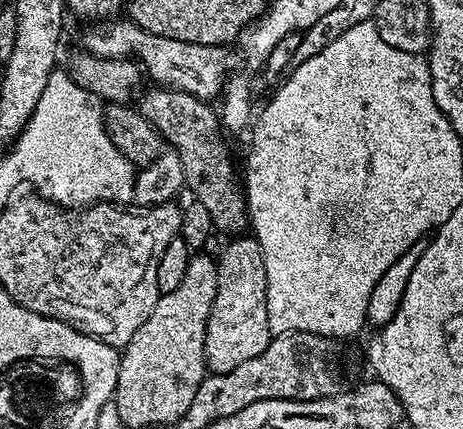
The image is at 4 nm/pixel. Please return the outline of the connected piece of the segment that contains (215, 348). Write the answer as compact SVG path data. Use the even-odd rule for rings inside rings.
M233 237L216 256L219 273L219 289L215 293L215 305L207 317L207 341L205 342L205 366L212 374L231 373L231 369L243 365L251 357L259 357L267 349L271 338L267 321L267 270L264 269L263 249L252 237Z

